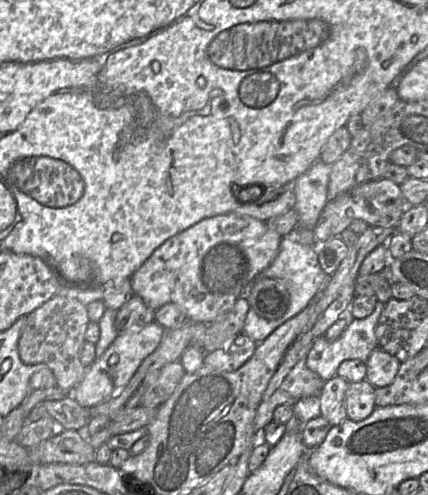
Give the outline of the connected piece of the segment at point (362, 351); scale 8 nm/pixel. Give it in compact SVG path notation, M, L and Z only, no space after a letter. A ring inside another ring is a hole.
M377 301L369 316L363 319L354 318L341 336L333 342L326 340L324 336L316 338L307 357L307 367L317 373L324 381L327 381L336 376L340 364L345 360L358 359L366 363L372 351L378 346L375 329L384 306L385 303Z

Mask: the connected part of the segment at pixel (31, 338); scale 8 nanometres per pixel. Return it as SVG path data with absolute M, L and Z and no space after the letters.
M55 294L27 315L27 324L18 341L21 361L25 364L46 364L64 395L70 391L73 393L73 388L82 380L87 369L80 361L79 351L85 341L89 321L86 305L75 298Z

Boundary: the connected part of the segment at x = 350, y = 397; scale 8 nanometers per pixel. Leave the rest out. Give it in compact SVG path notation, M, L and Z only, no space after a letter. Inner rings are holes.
M366 379L349 383L345 407L347 418L353 421L366 419L376 407L376 388Z

